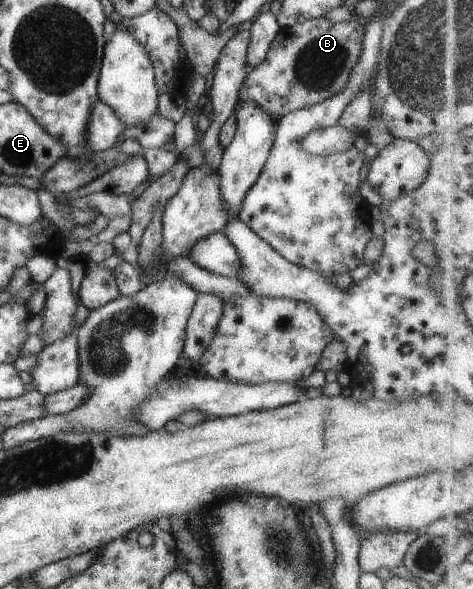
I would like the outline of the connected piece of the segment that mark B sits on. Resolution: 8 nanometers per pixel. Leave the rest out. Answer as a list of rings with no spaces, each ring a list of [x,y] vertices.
[[[318,17],[282,27],[270,42],[266,58],[244,77],[237,100],[256,103],[265,113],[277,119],[330,98],[345,87],[352,67],[358,62],[363,34],[363,24],[357,18],[351,18],[348,22],[332,23],[324,17]]]

